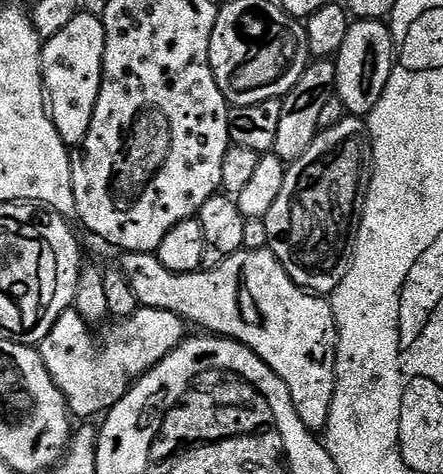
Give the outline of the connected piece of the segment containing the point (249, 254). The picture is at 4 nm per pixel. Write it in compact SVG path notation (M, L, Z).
M270 248L266 249L245 249L233 254L229 259L225 259L217 267L212 269L200 269L197 273L174 273L169 271L161 264L155 253L129 253L122 254L123 262L121 268L123 274L129 279L129 283L133 287L133 291L137 295L140 306L144 309L160 309L161 311L169 311L173 315L177 315L184 322L192 321L195 325L204 325L206 332L211 335L221 337L229 337L233 341L239 341L243 345L249 346L258 357L271 368L274 373L281 379L281 383L285 383L285 387L291 396L293 407L297 411L297 415L301 419L301 423L305 423L305 427L312 433L319 435L327 428L327 420L329 419L329 411L333 403L333 395L335 394L335 351L339 347L339 329L335 326L335 312L331 310L330 300L326 296L316 295L302 289L297 283L293 283L293 279L285 271L283 264L276 259Z

